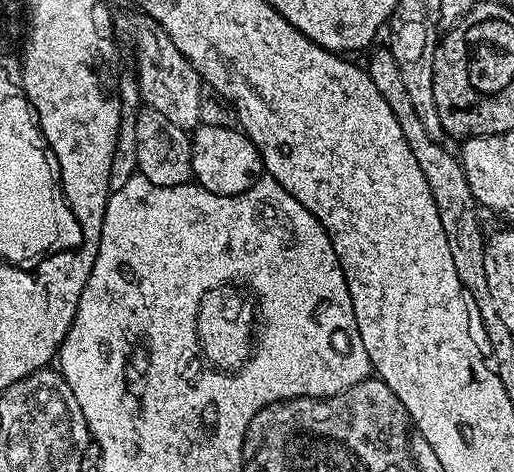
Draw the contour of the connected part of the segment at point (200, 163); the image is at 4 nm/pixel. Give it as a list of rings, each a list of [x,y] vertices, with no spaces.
[[[199,125],[190,139],[190,155],[193,181],[213,194],[239,194],[252,188],[264,174],[262,158],[254,147],[254,141],[238,128],[229,130]]]

